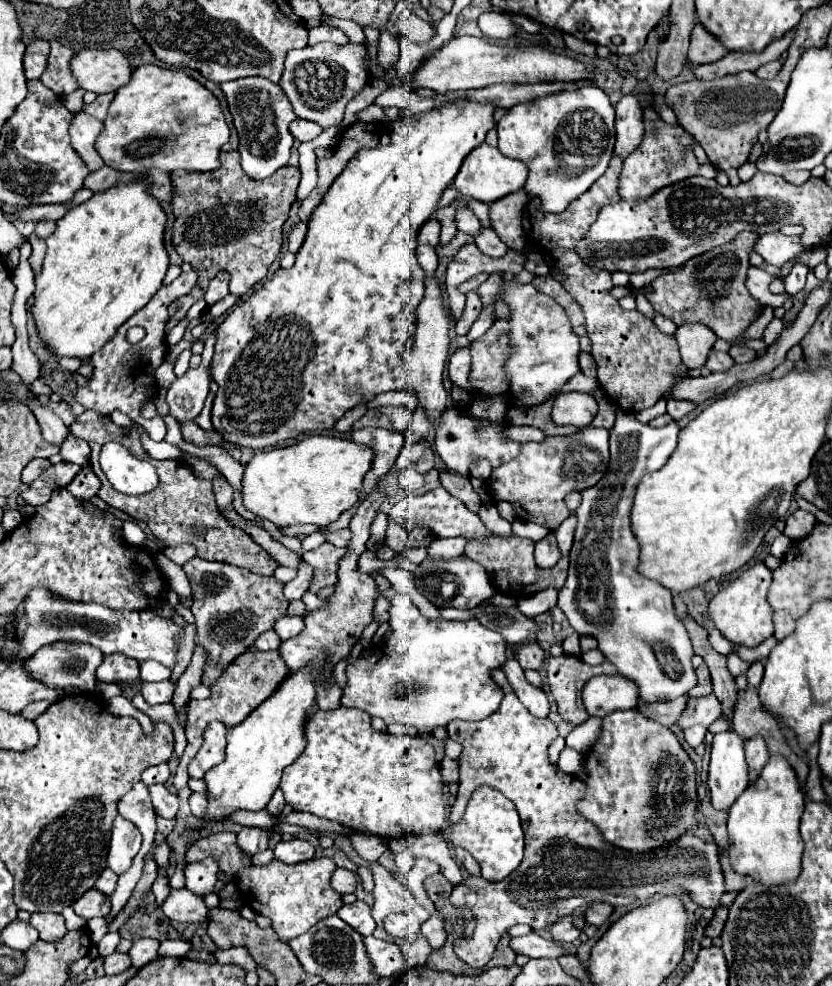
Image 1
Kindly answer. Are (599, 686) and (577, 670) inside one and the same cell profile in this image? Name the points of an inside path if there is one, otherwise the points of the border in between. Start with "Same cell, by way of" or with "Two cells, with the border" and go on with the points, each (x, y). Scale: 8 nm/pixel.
Two cells, with the border (587, 716), (587, 710), (584, 708), (581, 697), (583, 687), (587, 684), (587, 681), (591, 677), (599, 675), (615, 676), (618, 674)

